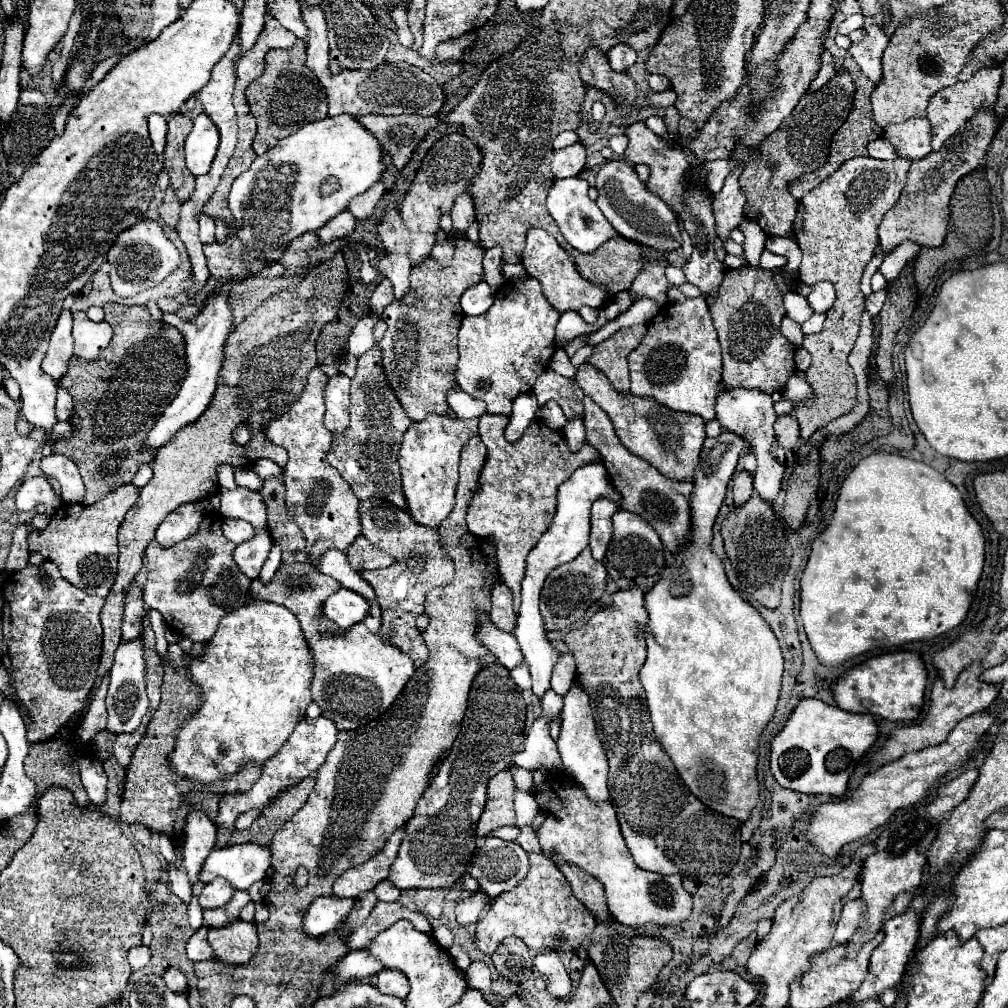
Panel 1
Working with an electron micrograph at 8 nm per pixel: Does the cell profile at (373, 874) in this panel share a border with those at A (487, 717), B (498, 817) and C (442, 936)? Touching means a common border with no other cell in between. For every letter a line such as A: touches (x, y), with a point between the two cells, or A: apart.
A: touches (397, 853)
B: apart
C: apart

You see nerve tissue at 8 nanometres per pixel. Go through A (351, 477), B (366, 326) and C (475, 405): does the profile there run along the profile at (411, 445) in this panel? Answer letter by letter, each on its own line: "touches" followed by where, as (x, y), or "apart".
A: touches (399, 468)
B: apart
C: touches (467, 419)

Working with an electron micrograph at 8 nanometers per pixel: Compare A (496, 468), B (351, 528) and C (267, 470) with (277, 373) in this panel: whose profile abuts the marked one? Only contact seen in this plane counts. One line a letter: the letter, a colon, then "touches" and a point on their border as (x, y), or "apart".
A: apart
B: touches (281, 414)
C: touches (271, 461)

